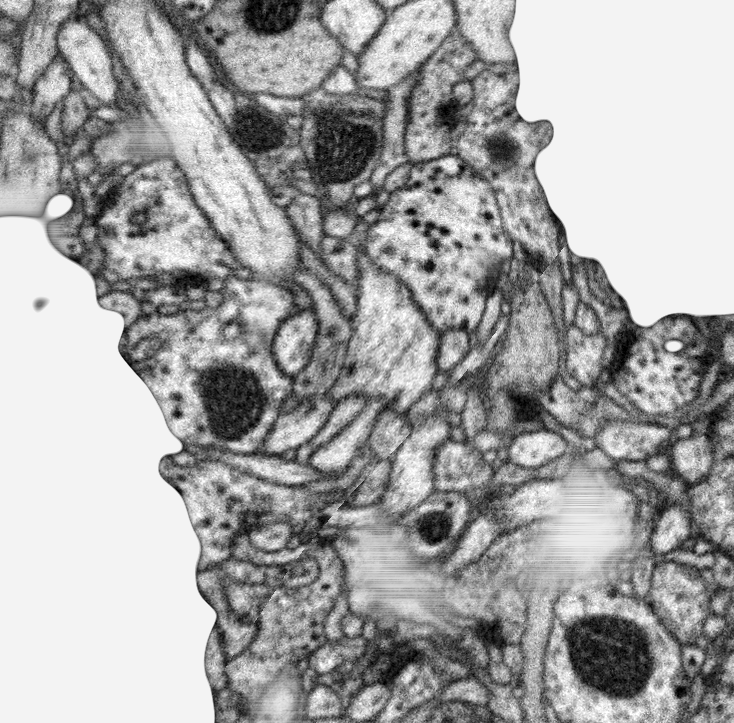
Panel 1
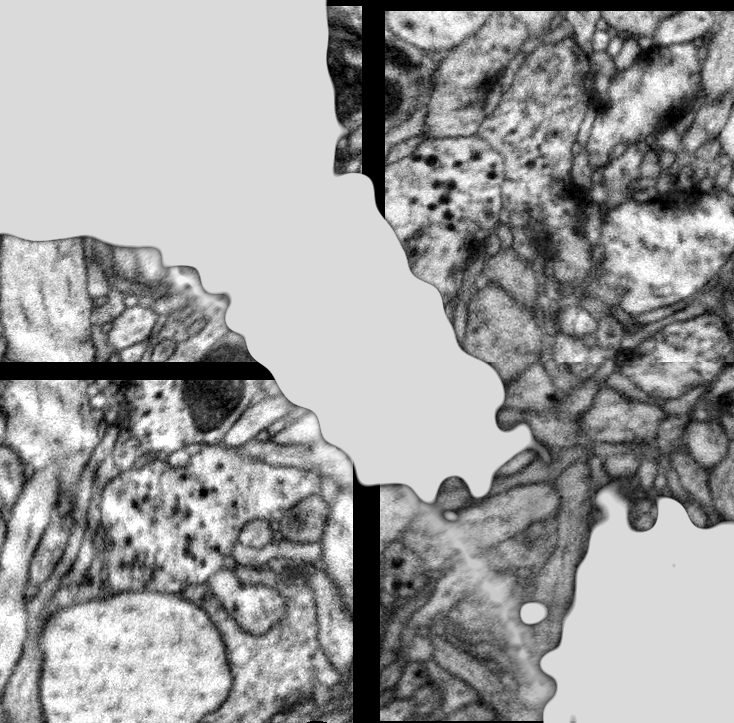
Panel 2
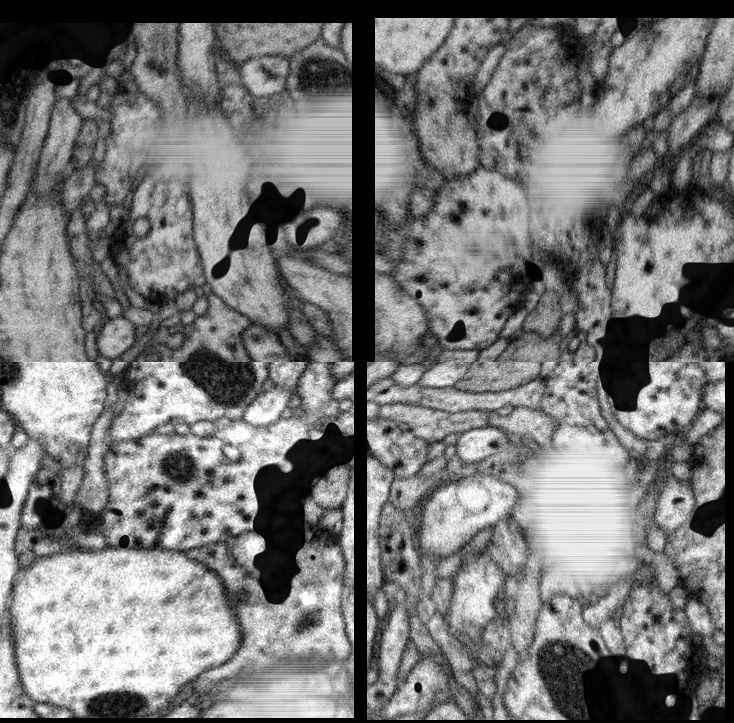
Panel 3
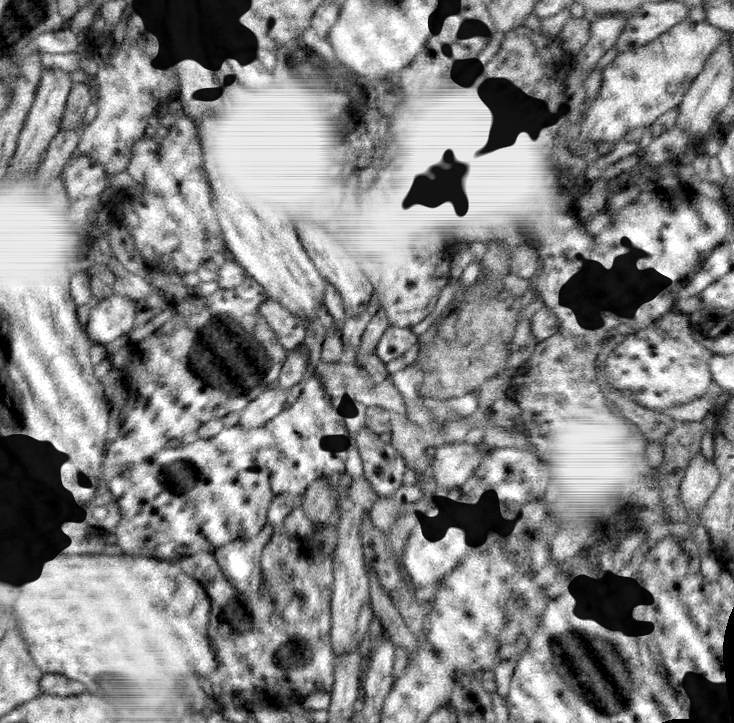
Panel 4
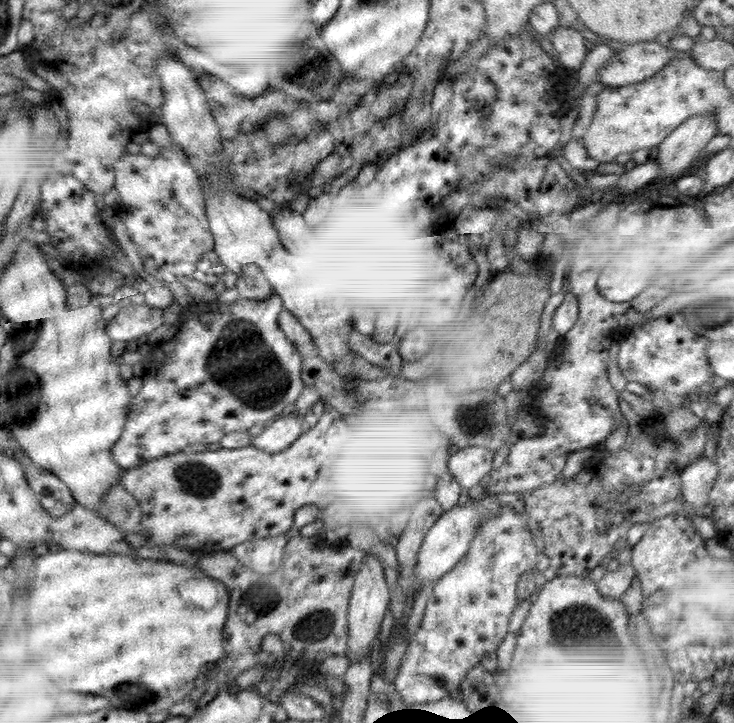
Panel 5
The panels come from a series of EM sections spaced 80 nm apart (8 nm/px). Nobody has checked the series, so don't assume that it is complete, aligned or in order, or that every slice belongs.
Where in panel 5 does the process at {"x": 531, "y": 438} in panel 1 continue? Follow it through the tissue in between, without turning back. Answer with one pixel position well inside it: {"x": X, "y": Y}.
{"x": 468, "y": 467}

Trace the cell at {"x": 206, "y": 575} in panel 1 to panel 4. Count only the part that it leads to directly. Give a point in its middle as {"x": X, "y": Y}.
{"x": 279, "y": 650}

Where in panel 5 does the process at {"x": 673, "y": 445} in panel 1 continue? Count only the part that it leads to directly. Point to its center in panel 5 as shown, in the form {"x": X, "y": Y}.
{"x": 696, "y": 480}

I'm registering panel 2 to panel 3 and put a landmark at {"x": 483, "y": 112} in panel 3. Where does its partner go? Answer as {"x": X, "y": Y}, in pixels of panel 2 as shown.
{"x": 501, "y": 100}

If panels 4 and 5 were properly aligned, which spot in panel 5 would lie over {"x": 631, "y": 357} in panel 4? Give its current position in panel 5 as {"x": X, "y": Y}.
{"x": 641, "y": 348}

